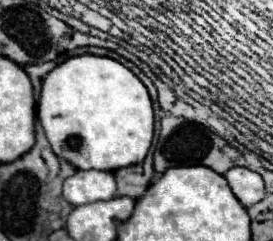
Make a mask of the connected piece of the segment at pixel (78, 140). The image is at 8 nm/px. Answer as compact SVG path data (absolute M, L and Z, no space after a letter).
M76 56L56 66L42 82L38 100L38 120L58 158L68 160L78 170L118 170L142 162L154 136L154 112L146 86L120 62L104 56Z

